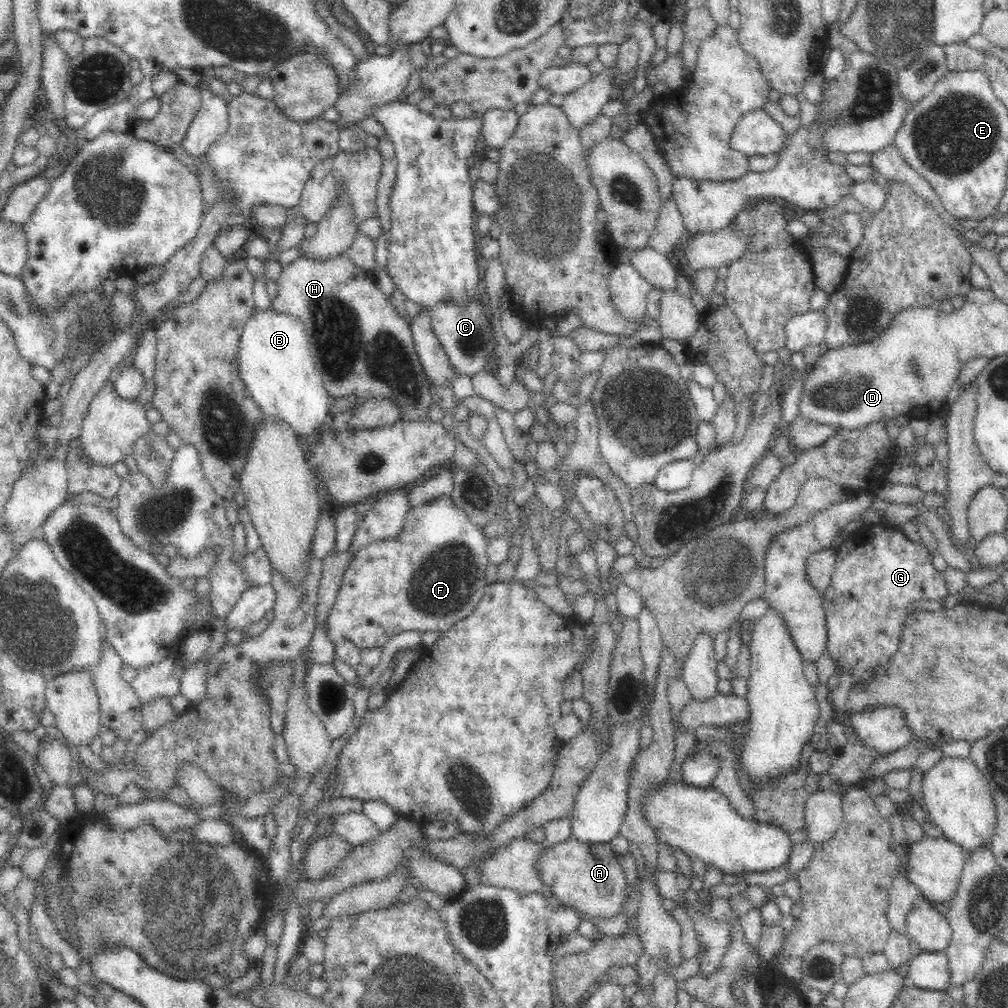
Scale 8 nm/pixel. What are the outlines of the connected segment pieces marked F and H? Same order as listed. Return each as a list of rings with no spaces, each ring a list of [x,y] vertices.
[[[443,497],[438,500],[428,501],[418,508],[411,508],[406,515],[402,530],[393,539],[373,542],[360,550],[357,550],[349,562],[349,567],[345,570],[342,584],[340,585],[334,606],[330,611],[327,620],[327,636],[335,645],[338,642],[350,641],[358,645],[361,650],[369,648],[378,648],[382,650],[388,641],[402,632],[412,632],[415,630],[419,634],[422,632],[446,632],[449,628],[455,626],[458,621],[467,619],[474,609],[478,606],[480,599],[486,592],[486,567],[490,564],[487,553],[487,537],[484,531],[470,523],[468,515],[461,508],[456,507],[450,500],[450,497]]]
[[[346,253],[326,261],[326,264],[312,262],[302,254],[302,258],[283,266],[277,285],[278,295],[271,302],[271,306],[276,312],[295,316],[303,324],[313,362],[318,372],[321,372],[326,390],[334,400],[348,394],[362,396],[369,392],[372,398],[383,396],[398,402],[403,408],[403,420],[427,416],[428,406],[434,400],[428,391],[411,328],[377,288],[375,280],[364,270],[357,268]]]

